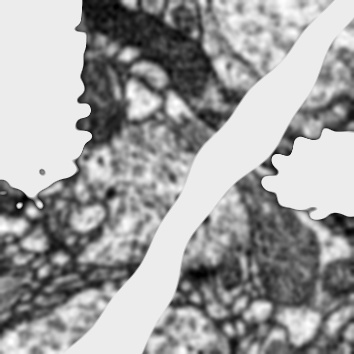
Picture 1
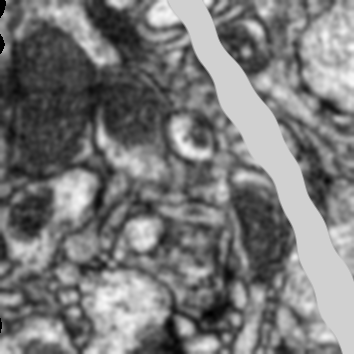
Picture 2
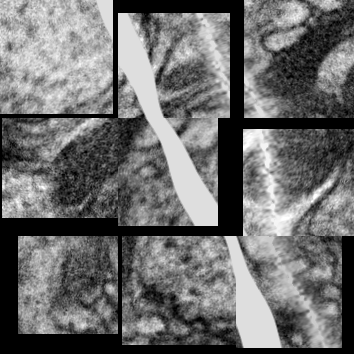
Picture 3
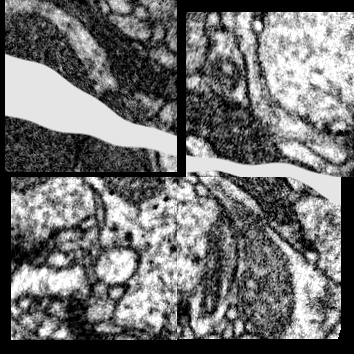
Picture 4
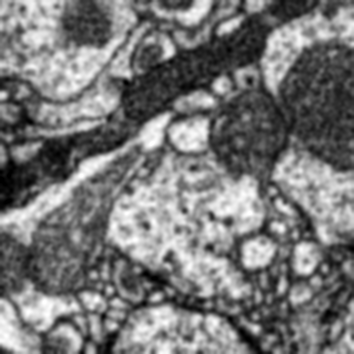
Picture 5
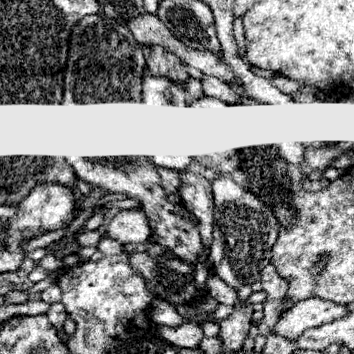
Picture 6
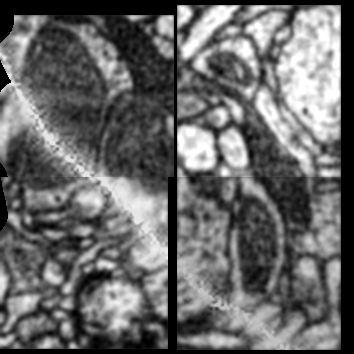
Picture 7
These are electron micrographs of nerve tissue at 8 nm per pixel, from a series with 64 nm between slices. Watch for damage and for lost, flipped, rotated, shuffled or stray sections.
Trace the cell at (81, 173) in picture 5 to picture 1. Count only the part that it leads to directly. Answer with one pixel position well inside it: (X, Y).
(311, 273)

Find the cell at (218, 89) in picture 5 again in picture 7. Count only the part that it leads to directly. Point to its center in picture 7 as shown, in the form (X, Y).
(216, 117)

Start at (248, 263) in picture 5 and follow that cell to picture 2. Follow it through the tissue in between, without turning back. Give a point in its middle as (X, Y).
(142, 234)

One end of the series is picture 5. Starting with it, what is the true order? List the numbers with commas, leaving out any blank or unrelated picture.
5, 1, 4, 3, 7, 6, 2

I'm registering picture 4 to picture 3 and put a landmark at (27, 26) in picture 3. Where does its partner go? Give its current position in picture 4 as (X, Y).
(352, 36)

